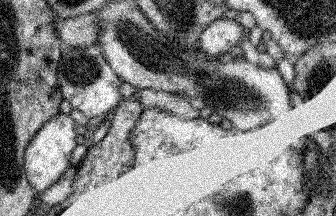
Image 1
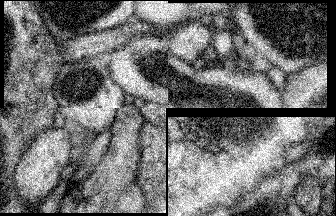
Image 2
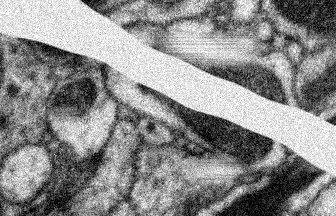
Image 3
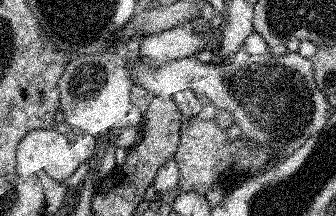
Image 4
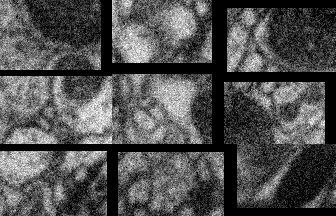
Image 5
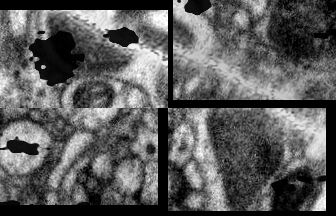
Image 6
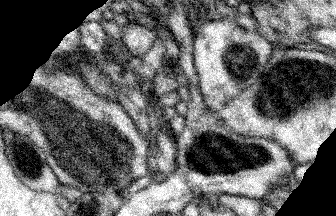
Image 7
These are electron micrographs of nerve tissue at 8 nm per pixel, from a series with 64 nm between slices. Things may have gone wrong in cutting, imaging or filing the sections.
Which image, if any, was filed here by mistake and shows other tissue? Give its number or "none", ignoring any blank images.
none

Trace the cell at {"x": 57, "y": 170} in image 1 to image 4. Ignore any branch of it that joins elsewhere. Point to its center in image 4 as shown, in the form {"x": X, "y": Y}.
{"x": 45, "y": 155}

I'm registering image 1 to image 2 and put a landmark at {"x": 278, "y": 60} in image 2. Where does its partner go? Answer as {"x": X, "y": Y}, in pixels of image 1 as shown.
{"x": 286, "y": 46}

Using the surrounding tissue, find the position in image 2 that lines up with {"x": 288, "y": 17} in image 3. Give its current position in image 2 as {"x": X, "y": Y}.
{"x": 264, "y": 44}

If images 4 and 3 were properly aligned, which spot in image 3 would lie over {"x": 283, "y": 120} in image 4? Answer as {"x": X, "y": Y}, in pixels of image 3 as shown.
{"x": 246, "y": 155}

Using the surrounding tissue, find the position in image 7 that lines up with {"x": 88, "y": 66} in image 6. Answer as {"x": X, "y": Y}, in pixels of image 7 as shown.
{"x": 274, "y": 72}

